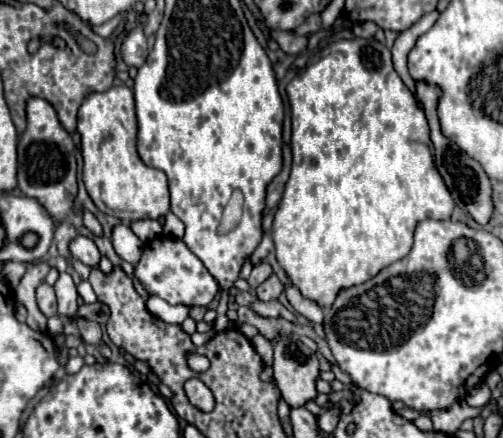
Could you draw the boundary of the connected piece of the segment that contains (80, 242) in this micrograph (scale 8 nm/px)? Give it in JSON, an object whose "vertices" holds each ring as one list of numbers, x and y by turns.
{"vertices":[[78,236,72,244,70,244,70,252,72,252,72,256,76,258,76,260,80,260,80,262,84,262,86,266,90,266,90,268,96,268,98,266,98,262,100,262,100,252,98,252,98,248,96,248,96,244,90,240,90,238,86,238,86,236]]}

